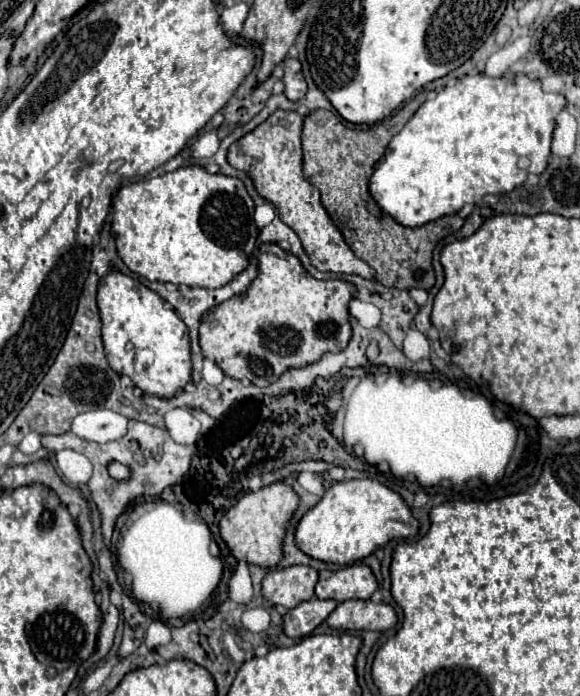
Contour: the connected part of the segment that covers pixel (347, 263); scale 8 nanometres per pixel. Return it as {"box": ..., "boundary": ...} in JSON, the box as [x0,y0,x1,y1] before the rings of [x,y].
{"box":[229,111,375,279],"boundary":[[[275,111],[265,123],[229,147],[229,163],[235,169],[245,171],[253,179],[257,193],[277,207],[281,221],[299,235],[303,249],[319,271],[353,273],[373,279],[375,271],[363,259],[353,255],[341,231],[333,225],[331,217],[321,205],[319,191],[303,177],[301,129],[303,117],[297,111]]]}

